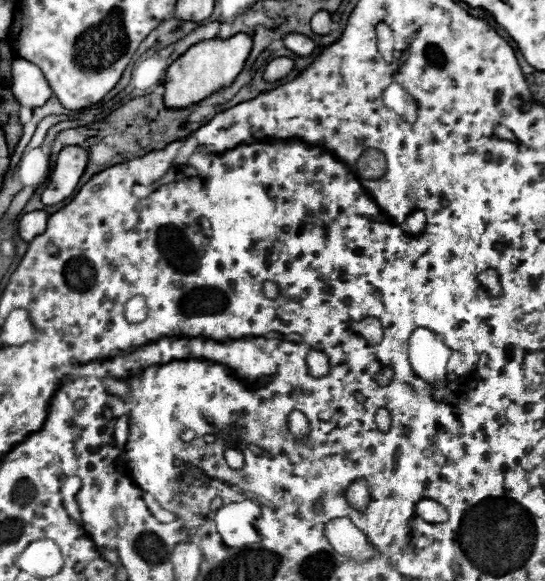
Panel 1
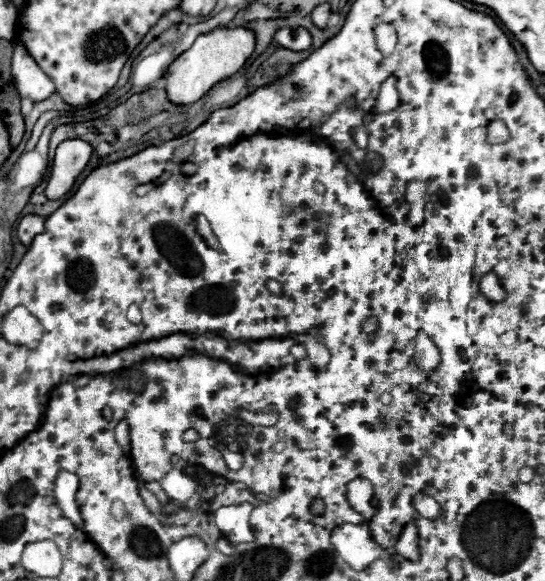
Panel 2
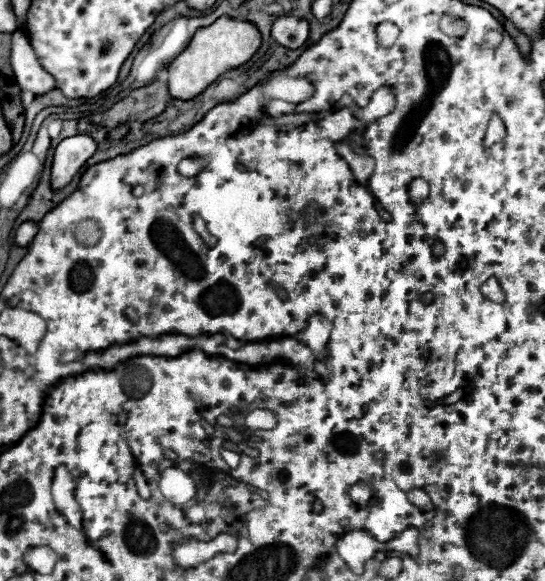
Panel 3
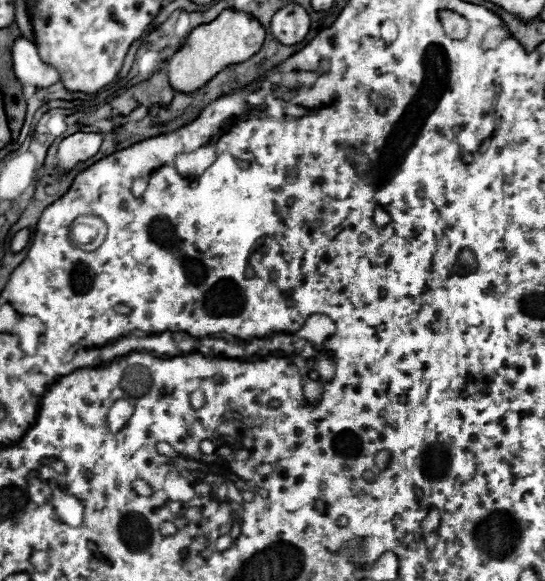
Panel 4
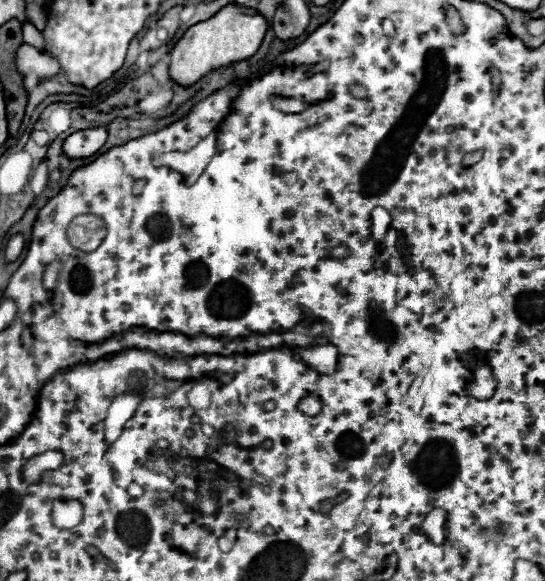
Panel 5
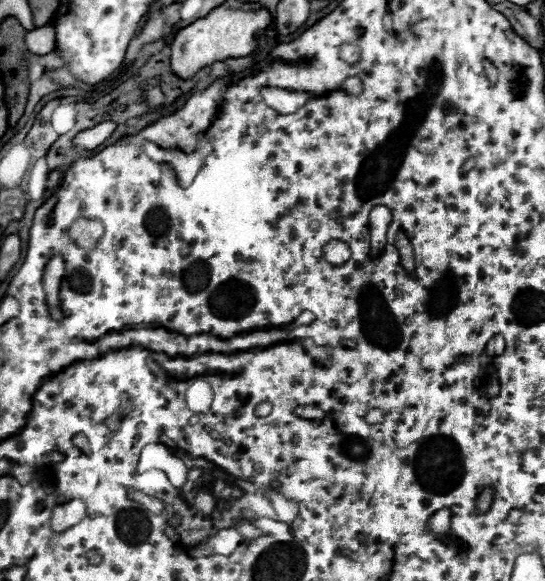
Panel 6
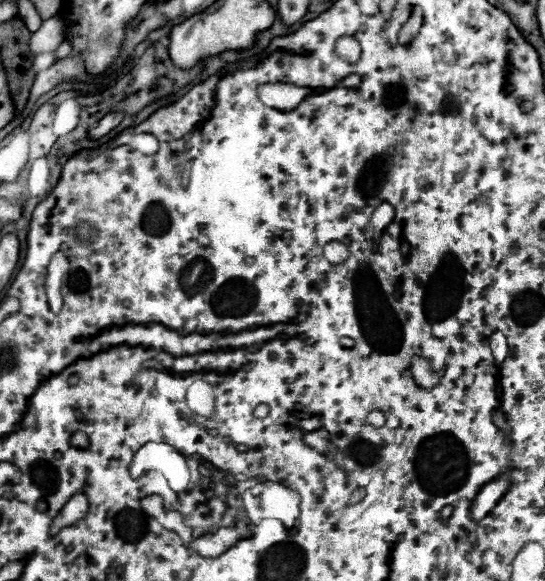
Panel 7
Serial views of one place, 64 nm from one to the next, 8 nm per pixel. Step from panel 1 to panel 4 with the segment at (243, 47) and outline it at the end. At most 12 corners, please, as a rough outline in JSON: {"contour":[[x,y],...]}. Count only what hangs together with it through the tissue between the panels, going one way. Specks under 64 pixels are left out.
{"contour":[[222,10],[196,26],[168,64],[170,86],[198,90],[254,56],[264,26]]}

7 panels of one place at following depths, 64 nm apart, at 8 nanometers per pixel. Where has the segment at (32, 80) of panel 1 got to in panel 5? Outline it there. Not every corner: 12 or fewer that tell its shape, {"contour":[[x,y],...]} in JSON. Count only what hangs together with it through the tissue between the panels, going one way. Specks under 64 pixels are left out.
{"contour":[[22,44],[18,70],[40,80],[60,72],[54,56]]}

